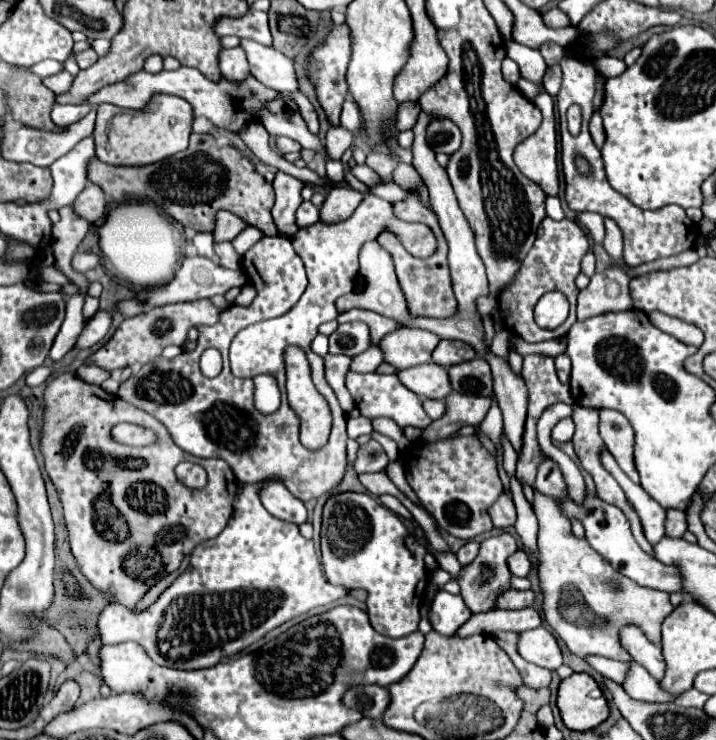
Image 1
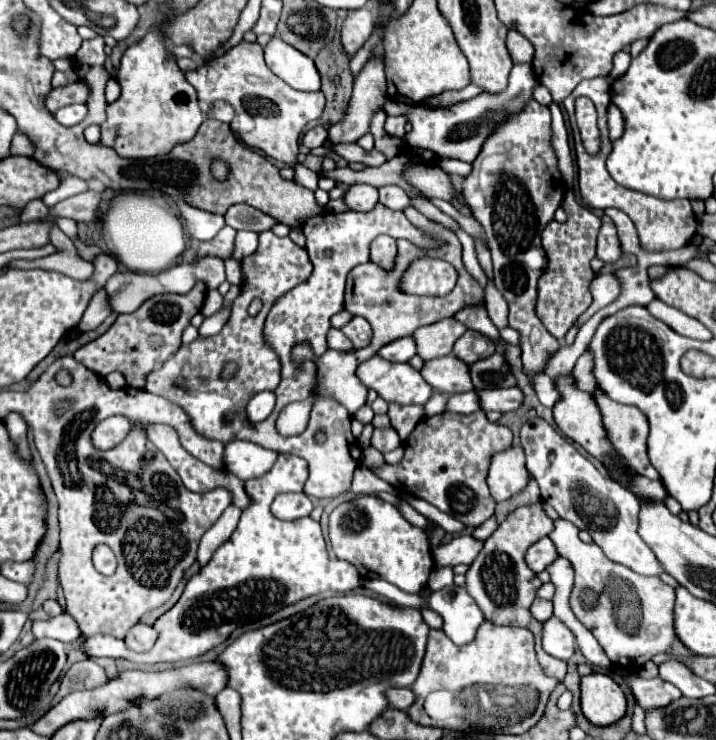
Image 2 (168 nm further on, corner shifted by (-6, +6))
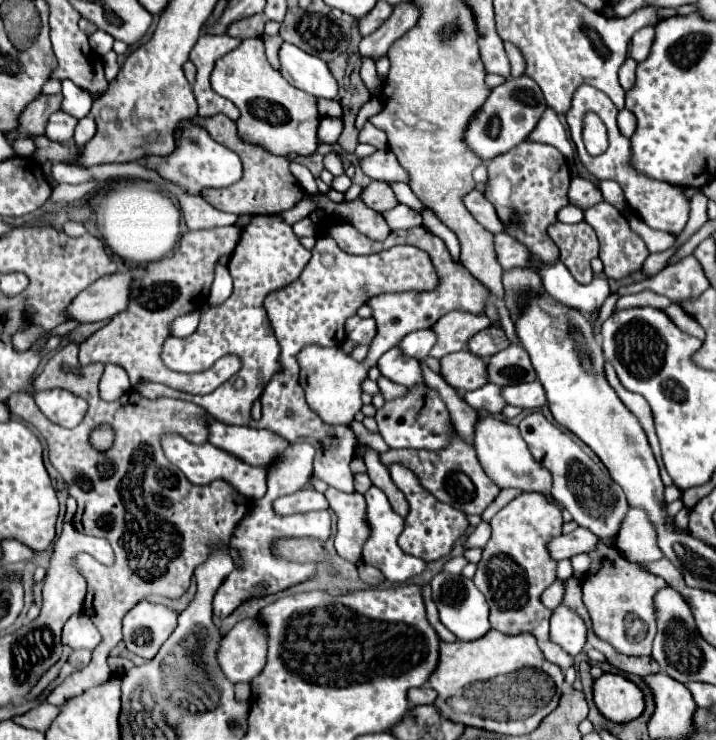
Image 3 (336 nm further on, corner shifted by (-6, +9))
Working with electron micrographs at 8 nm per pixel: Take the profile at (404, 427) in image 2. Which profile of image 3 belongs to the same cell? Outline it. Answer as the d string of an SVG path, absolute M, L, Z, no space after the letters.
M379 377L377 385L379 385L379 389L381 389L381 395L385 397L385 401L391 401L391 399L397 399L397 397L403 397L403 395L407 395L407 389L405 389L405 387L401 387L401 385L395 385L393 381L389 381L389 379L385 379L385 377Z

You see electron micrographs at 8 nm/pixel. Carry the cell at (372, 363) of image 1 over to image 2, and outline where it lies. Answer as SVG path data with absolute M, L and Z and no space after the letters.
M413 336L399 338L379 350L379 356L385 360L391 360L391 362L403 362L403 360L409 362L415 354L417 354L417 344L415 344Z

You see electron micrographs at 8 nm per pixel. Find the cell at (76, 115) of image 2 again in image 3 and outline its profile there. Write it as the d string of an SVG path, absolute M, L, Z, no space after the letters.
M57 111L49 119L45 135L53 141L69 141L73 137L75 125L77 125L77 119L73 115L69 115L65 111Z

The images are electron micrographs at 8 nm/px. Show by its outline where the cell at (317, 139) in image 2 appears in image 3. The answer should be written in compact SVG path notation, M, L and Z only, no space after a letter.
M323 117L317 129L317 137L321 143L337 143L339 135L343 131L343 121L341 119L331 119L331 117Z

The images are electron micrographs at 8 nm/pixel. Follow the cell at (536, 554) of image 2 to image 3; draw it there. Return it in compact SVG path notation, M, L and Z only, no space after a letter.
M577 527L573 533L567 533L567 535L559 535L555 539L551 539L547 543L547 549L549 549L549 555L551 559L555 561L561 561L561 559L569 559L577 553L587 553L595 547L599 539L585 527Z

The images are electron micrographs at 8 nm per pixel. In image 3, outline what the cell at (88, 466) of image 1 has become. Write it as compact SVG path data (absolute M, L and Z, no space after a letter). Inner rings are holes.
M75 343L61 347L33 379L33 389L37 391L61 387L87 399L89 411L75 429L65 429L45 419L35 403L33 393L29 391L11 393L7 399L9 411L33 425L47 441L49 461L61 475L69 495L77 501L77 513L73 519L75 529L85 535L105 537L115 551L115 563L111 567L99 565L99 561L95 561L89 553L75 555L75 567L87 581L87 595L81 611L101 631L103 641L93 649L91 663L79 673L69 675L47 697L47 703L59 707L111 677L107 657L109 651L121 641L121 619L125 613L149 595L161 595L169 599L181 597L189 587L195 567L207 559L209 547L219 541L227 543L233 527L249 509L249 501L241 499L241 495L237 495L227 483L217 481L205 487L191 485L185 475L165 459L161 451L159 437L165 431L177 431L195 445L207 443L211 419L203 407L171 397L147 399L137 391L129 391L111 403L103 401L97 387L103 365L91 363L81 367L77 353L79 347ZM63 363L79 369L79 373L63 373ZM99 423L117 427L117 439L105 453L99 453L89 445L89 433Z

